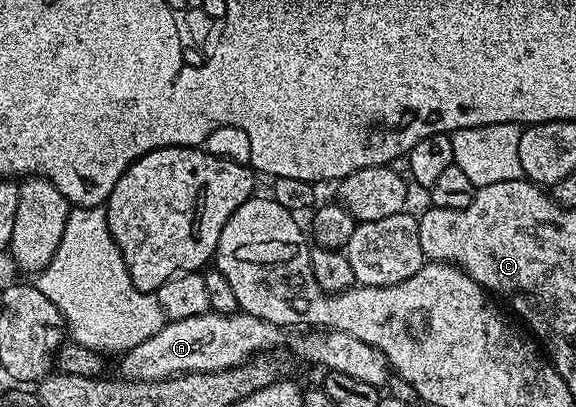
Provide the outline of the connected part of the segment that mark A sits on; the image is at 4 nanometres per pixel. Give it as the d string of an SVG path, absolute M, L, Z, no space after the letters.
M209 313L198 317L186 317L165 322L154 337L129 347L119 356L121 380L130 382L154 382L163 379L174 378L177 375L192 373L214 373L220 370L230 370L231 367L242 366L253 356L263 356L271 352L271 347L280 343L281 328L274 326L270 321L262 321L253 315L237 313L234 315L218 315Z

